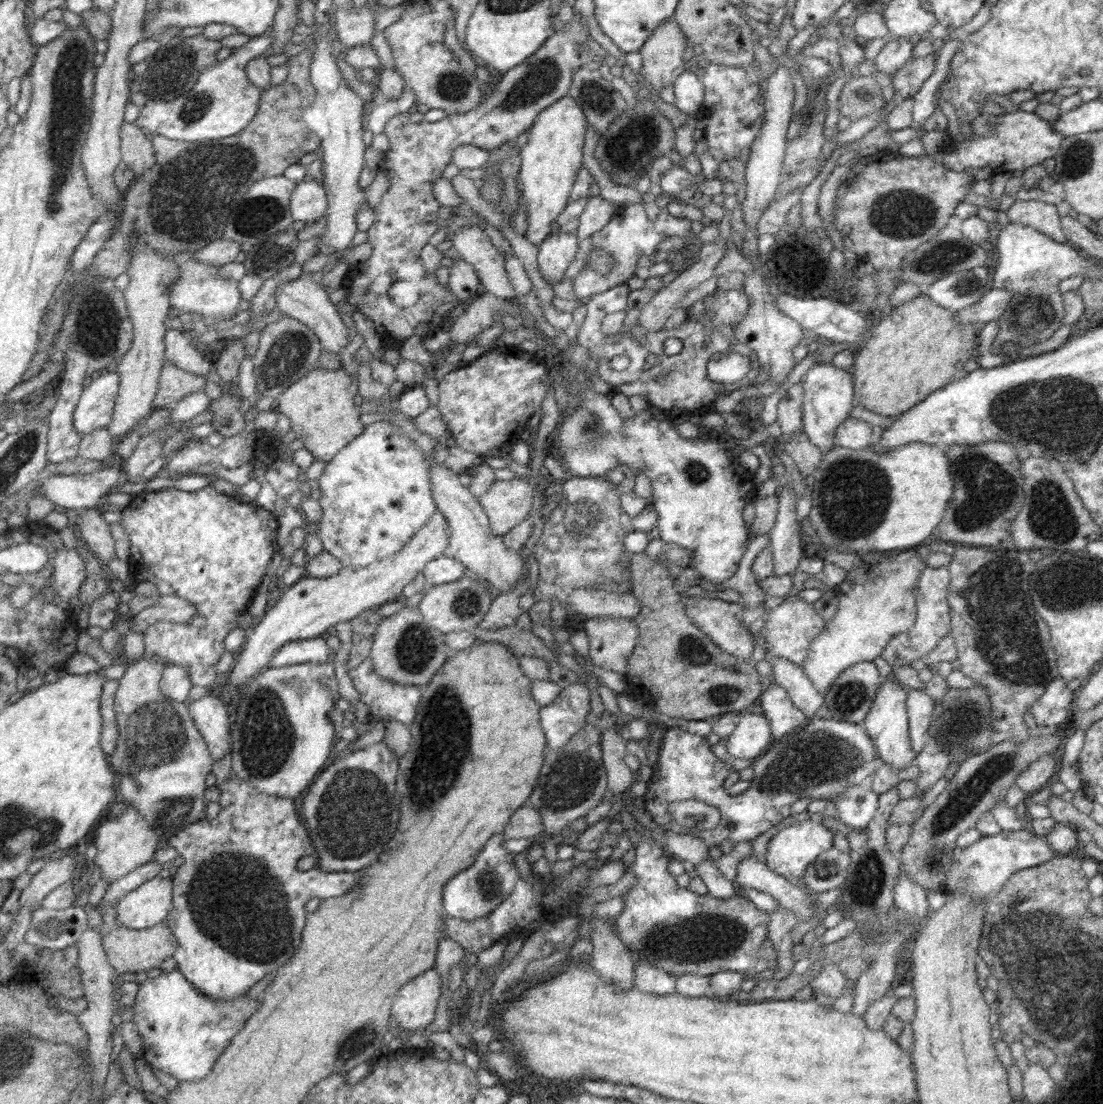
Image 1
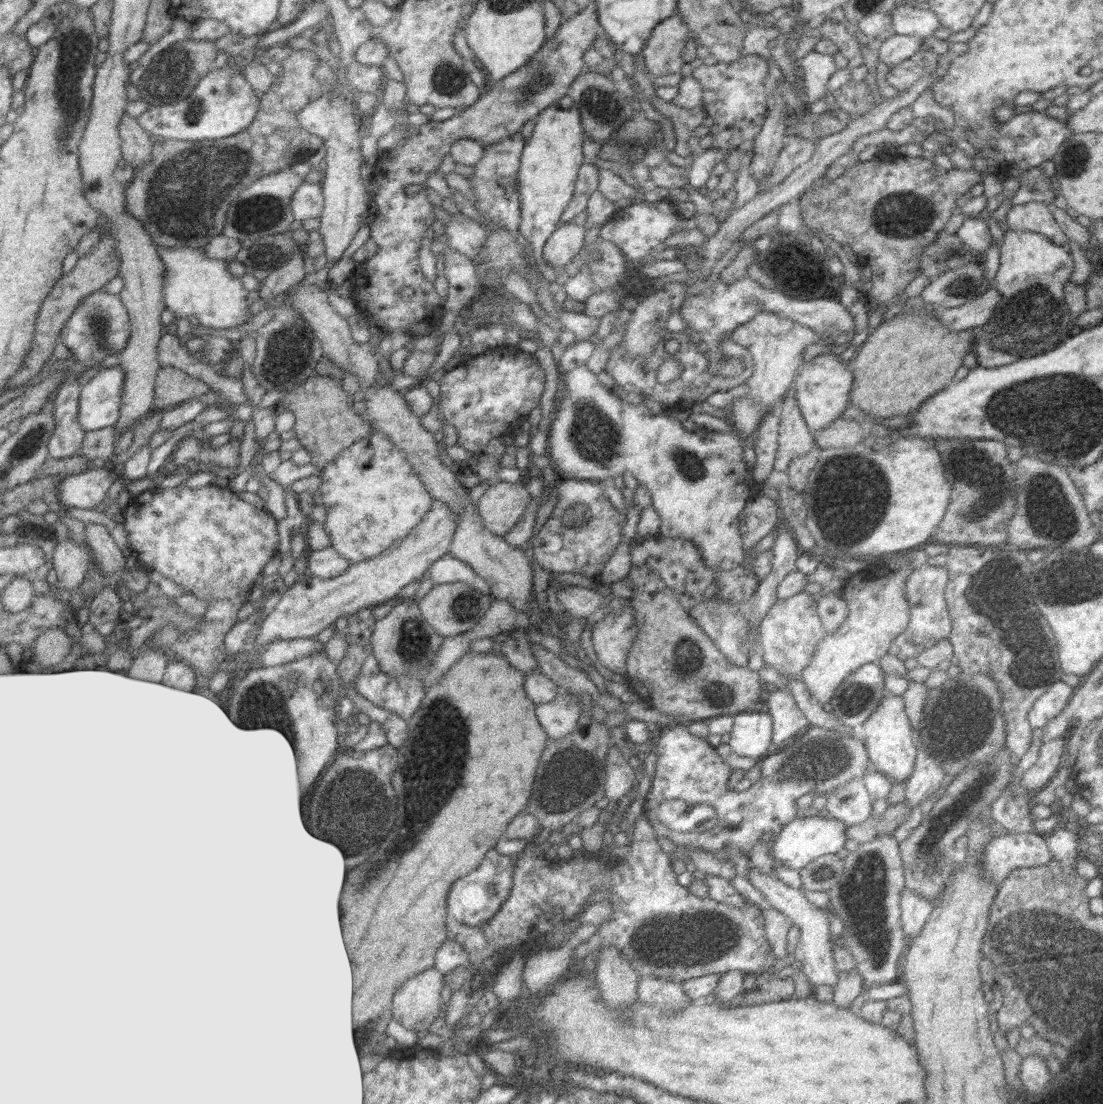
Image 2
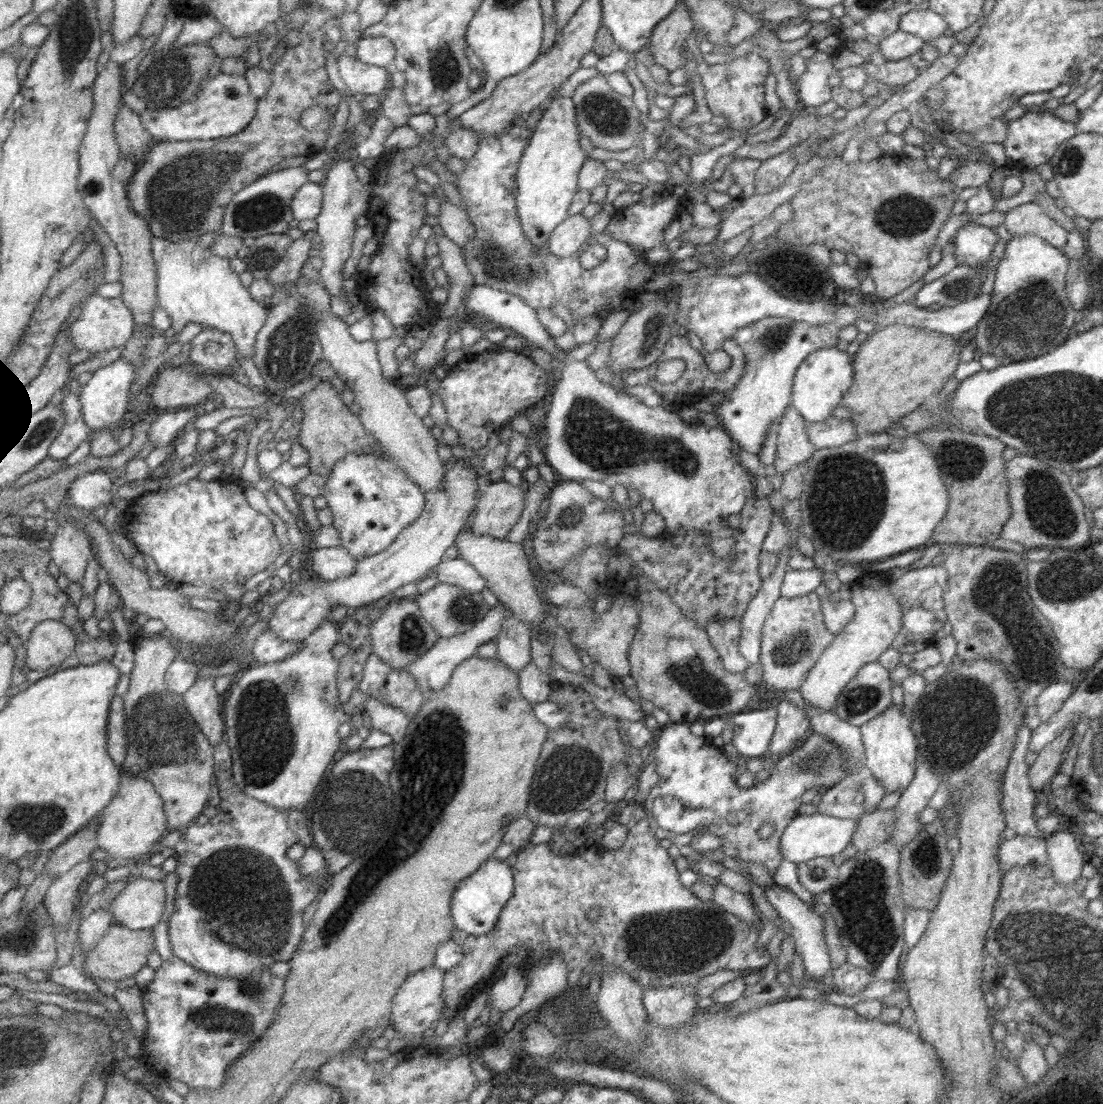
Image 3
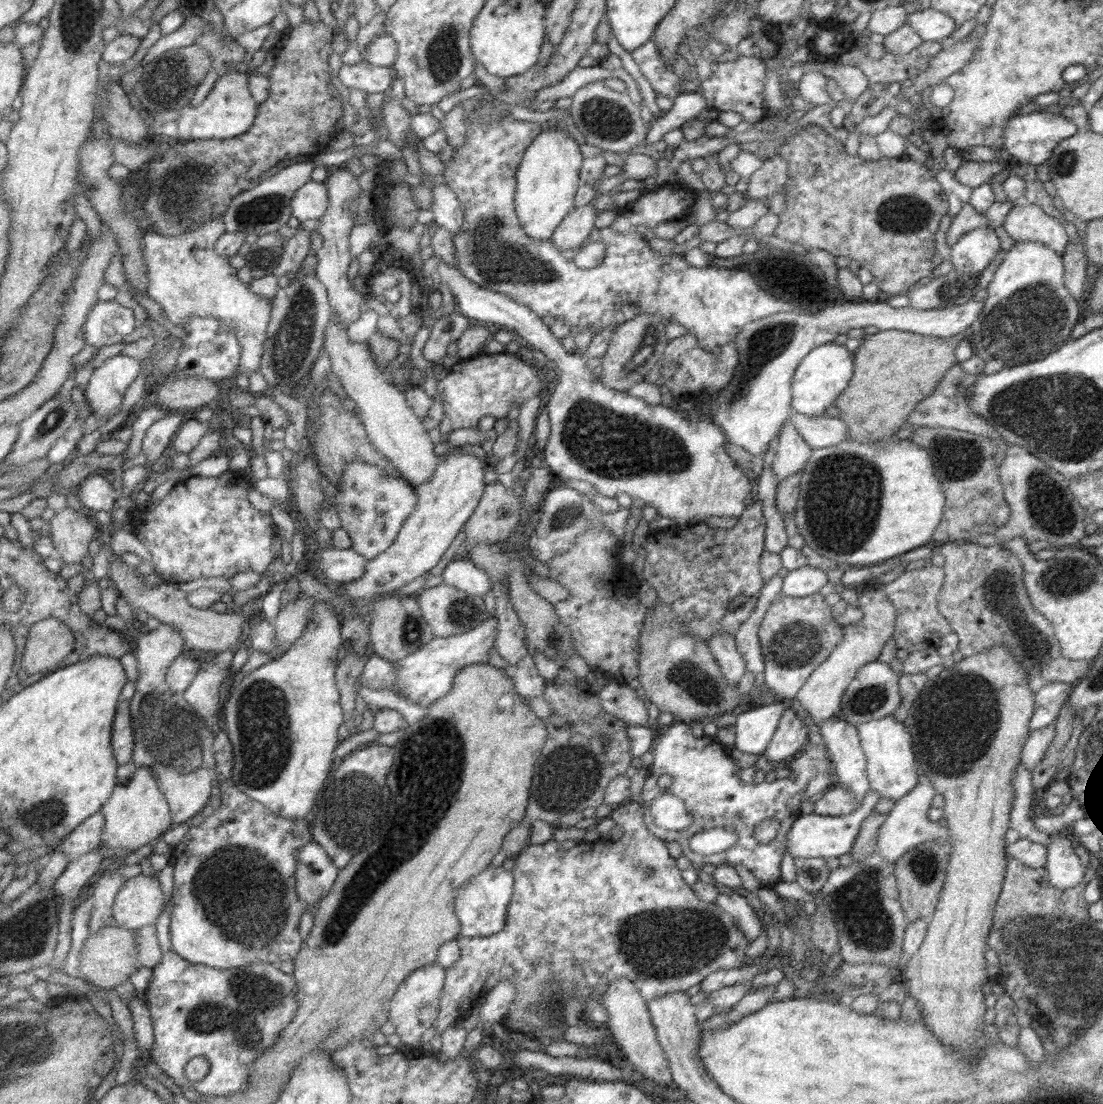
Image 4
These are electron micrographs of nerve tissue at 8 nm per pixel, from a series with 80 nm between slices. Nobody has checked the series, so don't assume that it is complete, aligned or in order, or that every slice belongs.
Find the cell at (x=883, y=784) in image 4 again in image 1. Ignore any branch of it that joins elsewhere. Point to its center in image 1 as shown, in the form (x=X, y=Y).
(x=886, y=723)

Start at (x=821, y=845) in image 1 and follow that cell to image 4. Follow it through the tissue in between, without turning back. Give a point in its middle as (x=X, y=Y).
(x=813, y=836)

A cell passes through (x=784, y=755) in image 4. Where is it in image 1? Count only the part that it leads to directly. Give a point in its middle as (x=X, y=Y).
(x=777, y=709)

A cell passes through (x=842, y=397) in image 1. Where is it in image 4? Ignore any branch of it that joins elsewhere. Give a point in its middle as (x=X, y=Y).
(x=825, y=373)

